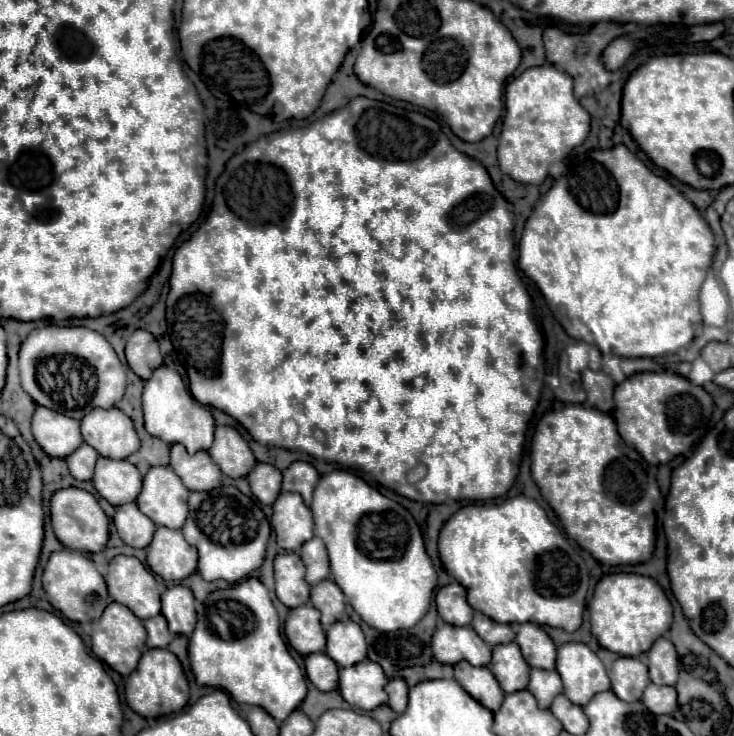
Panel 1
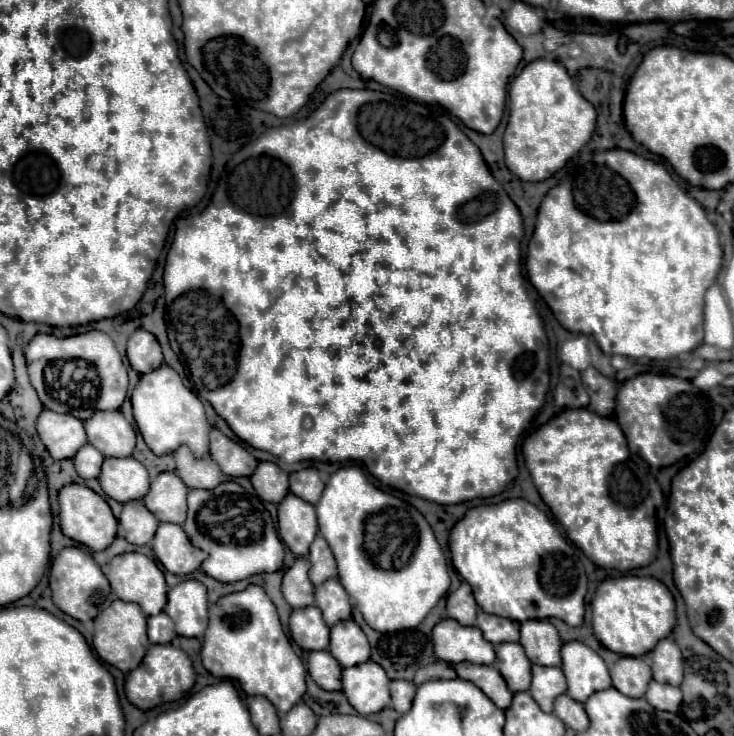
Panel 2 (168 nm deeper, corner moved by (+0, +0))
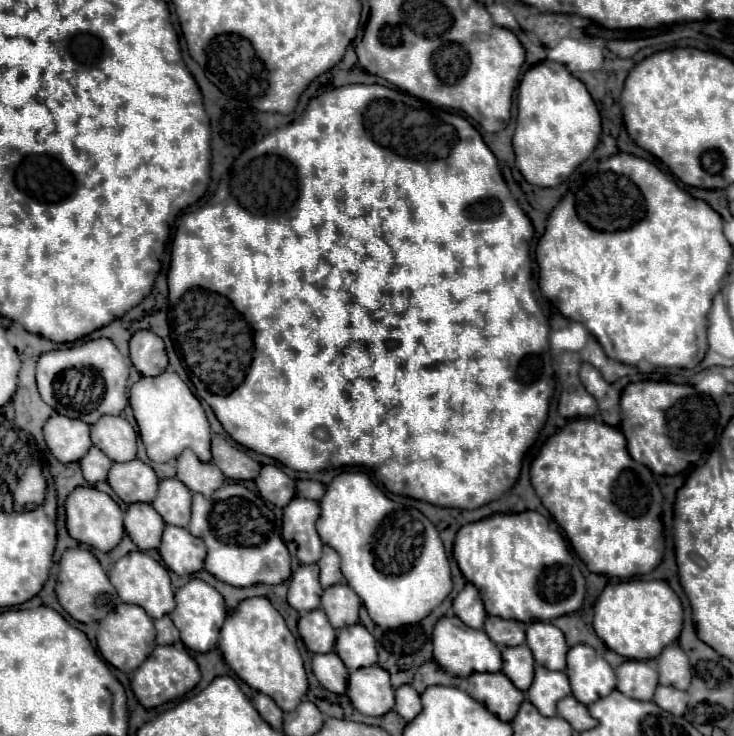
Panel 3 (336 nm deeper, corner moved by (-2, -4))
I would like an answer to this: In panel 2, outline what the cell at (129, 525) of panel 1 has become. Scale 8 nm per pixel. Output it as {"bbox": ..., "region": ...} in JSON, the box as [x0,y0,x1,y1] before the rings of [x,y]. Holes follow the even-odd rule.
{"bbox":[118,500,158,546],"region":[[[142,500],[126,502],[118,522],[122,528],[122,536],[130,544],[136,544],[136,546],[150,544],[156,534],[156,528],[158,528],[156,516],[152,516],[152,512],[148,512],[148,508],[144,508]]]}

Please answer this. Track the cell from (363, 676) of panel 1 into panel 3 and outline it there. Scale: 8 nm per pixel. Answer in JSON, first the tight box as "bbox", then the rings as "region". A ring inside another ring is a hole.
{"bbox":[348,666,394,716],"region":[[[380,666],[358,668],[348,676],[348,698],[366,716],[384,716],[394,708],[390,674]]]}

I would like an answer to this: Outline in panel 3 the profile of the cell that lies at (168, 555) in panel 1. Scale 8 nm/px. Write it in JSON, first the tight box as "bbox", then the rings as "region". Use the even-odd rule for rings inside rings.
{"bbox":[158,526,206,576],"region":[[[178,526],[164,528],[162,544],[158,550],[166,568],[178,576],[198,572],[206,558],[206,546],[202,544],[202,540],[190,536],[186,528]]]}

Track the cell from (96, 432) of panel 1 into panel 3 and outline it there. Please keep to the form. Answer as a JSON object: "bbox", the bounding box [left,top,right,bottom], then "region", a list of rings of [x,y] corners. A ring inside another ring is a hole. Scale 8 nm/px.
{"bbox":[90,416,136,462],"region":[[[102,416],[90,426],[90,436],[94,446],[114,462],[136,458],[136,432],[122,416]]]}

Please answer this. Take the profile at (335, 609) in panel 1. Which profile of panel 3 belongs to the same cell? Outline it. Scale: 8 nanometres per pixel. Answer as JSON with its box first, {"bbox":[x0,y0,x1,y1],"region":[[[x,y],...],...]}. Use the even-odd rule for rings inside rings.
{"bbox":[322,584,360,630],"region":[[[334,584],[324,590],[322,596],[322,610],[326,612],[330,624],[338,630],[358,622],[360,598],[356,592],[346,584]]]}

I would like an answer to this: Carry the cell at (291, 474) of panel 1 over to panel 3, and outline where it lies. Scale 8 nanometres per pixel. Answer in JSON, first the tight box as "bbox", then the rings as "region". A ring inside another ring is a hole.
{"bbox":[296,480,324,502],"region":[[[298,480],[296,482],[296,496],[318,502],[324,496],[324,484],[316,482],[316,480]]]}

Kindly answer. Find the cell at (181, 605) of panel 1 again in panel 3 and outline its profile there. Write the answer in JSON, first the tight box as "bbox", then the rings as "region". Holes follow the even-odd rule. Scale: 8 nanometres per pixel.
{"bbox":[170,578,226,652],"region":[[[194,578],[190,580],[186,586],[182,586],[176,592],[176,608],[170,614],[170,618],[174,620],[174,626],[180,630],[180,638],[182,642],[196,652],[208,652],[210,648],[216,646],[218,642],[218,632],[220,626],[226,618],[226,608],[224,608],[224,598],[206,582]]]}

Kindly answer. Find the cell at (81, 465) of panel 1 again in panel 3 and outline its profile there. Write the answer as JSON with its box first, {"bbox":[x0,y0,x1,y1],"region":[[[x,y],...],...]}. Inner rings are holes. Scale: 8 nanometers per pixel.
{"bbox":[80,448,112,484],"region":[[[90,448],[90,452],[80,460],[80,468],[84,474],[84,480],[88,484],[94,484],[98,480],[106,480],[108,470],[112,466],[112,460],[98,448]]]}

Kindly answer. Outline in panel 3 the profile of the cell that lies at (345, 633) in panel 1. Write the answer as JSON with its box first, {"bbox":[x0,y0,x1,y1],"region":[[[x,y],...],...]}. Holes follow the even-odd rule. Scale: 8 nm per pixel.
{"bbox":[334,624,378,670],"region":[[[352,624],[350,628],[338,630],[334,650],[348,670],[364,668],[364,666],[376,664],[378,660],[376,642],[362,624]]]}

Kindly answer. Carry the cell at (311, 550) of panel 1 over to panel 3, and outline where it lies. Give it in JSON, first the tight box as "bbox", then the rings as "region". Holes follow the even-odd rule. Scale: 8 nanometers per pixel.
{"bbox":[318,546,344,588],"region":[[[330,546],[322,548],[322,558],[318,560],[318,568],[320,568],[322,588],[344,582],[344,576],[340,572],[340,556],[338,556],[338,552],[334,548],[330,548]]]}

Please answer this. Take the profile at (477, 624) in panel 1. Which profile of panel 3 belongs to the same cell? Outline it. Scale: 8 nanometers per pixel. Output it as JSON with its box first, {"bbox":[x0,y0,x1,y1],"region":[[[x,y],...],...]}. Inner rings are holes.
{"bbox":[484,616,524,648],"region":[[[488,616],[484,622],[484,632],[500,648],[524,644],[524,624],[516,622],[516,620],[504,620],[498,616]]]}

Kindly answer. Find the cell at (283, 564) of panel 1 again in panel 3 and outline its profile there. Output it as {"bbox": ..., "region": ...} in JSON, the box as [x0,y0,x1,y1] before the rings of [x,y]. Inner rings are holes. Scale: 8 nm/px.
{"bbox":[288,564,322,614],"region":[[[308,564],[300,566],[292,578],[290,578],[290,588],[288,588],[288,604],[298,610],[300,614],[310,612],[314,608],[320,608],[320,598],[322,598],[322,586],[318,584],[318,566]]]}

